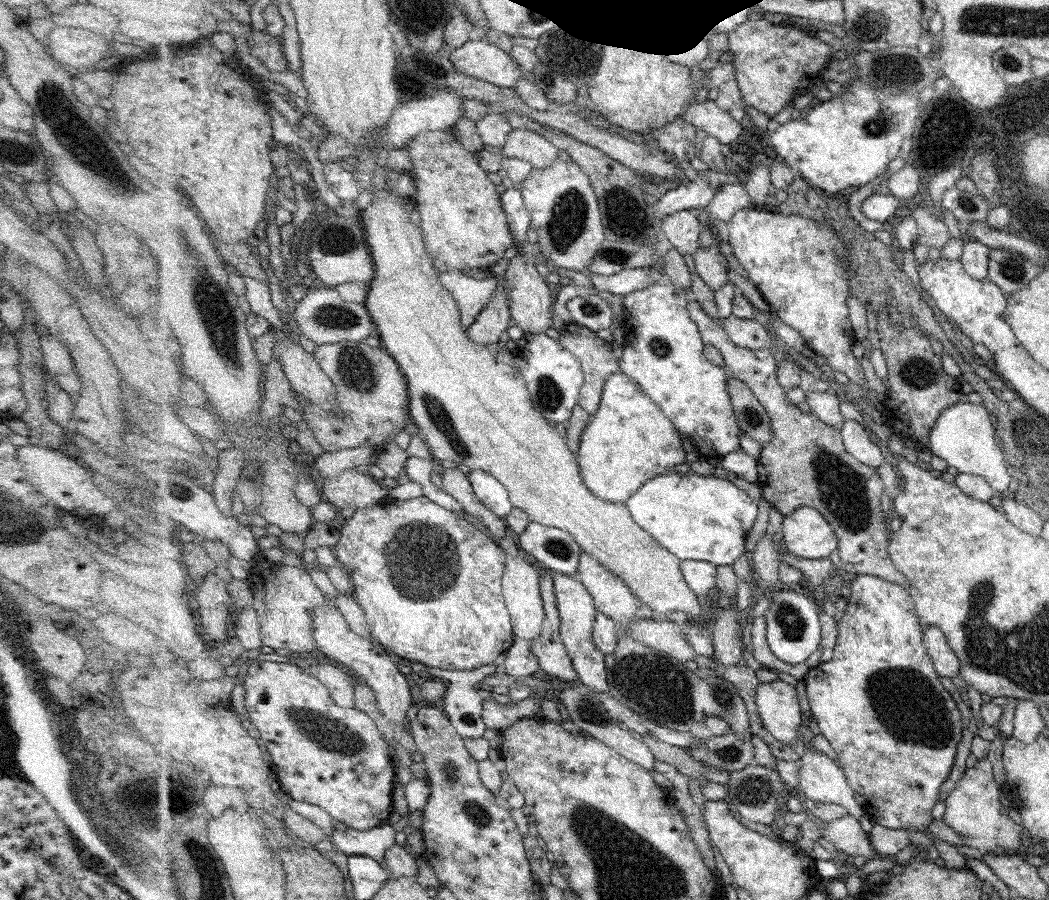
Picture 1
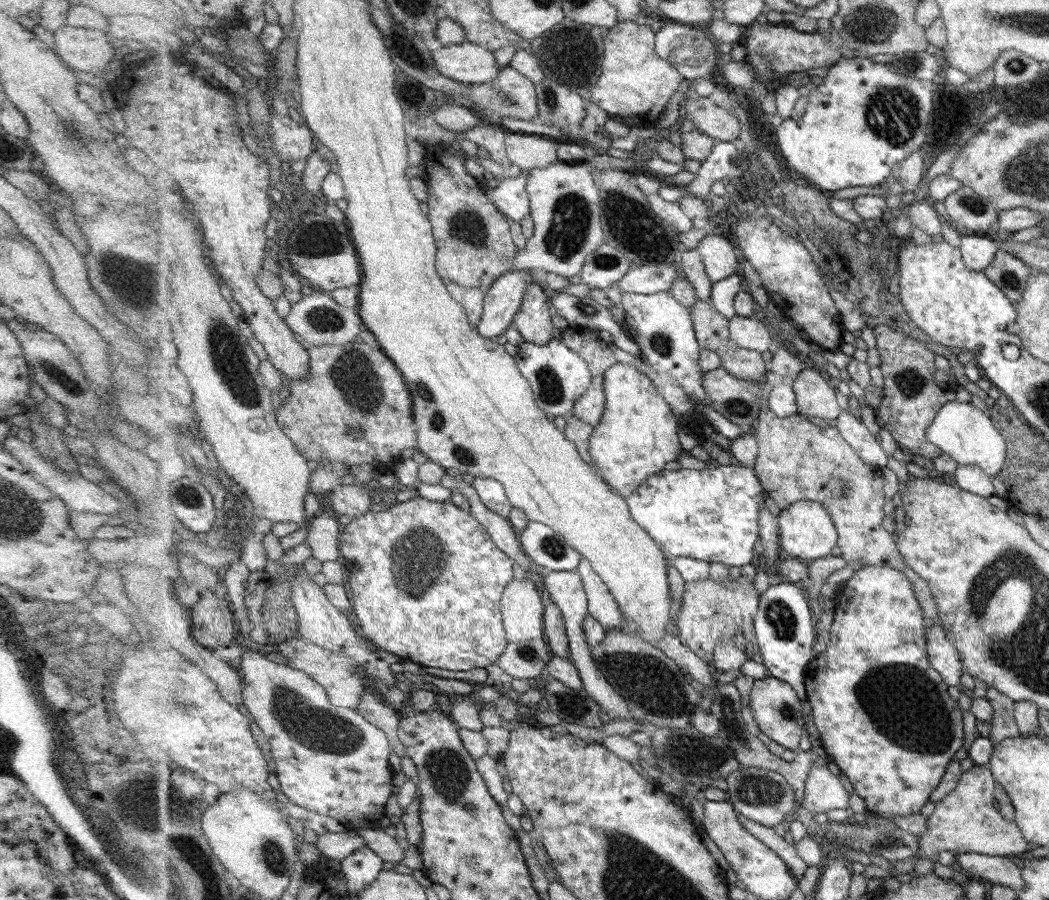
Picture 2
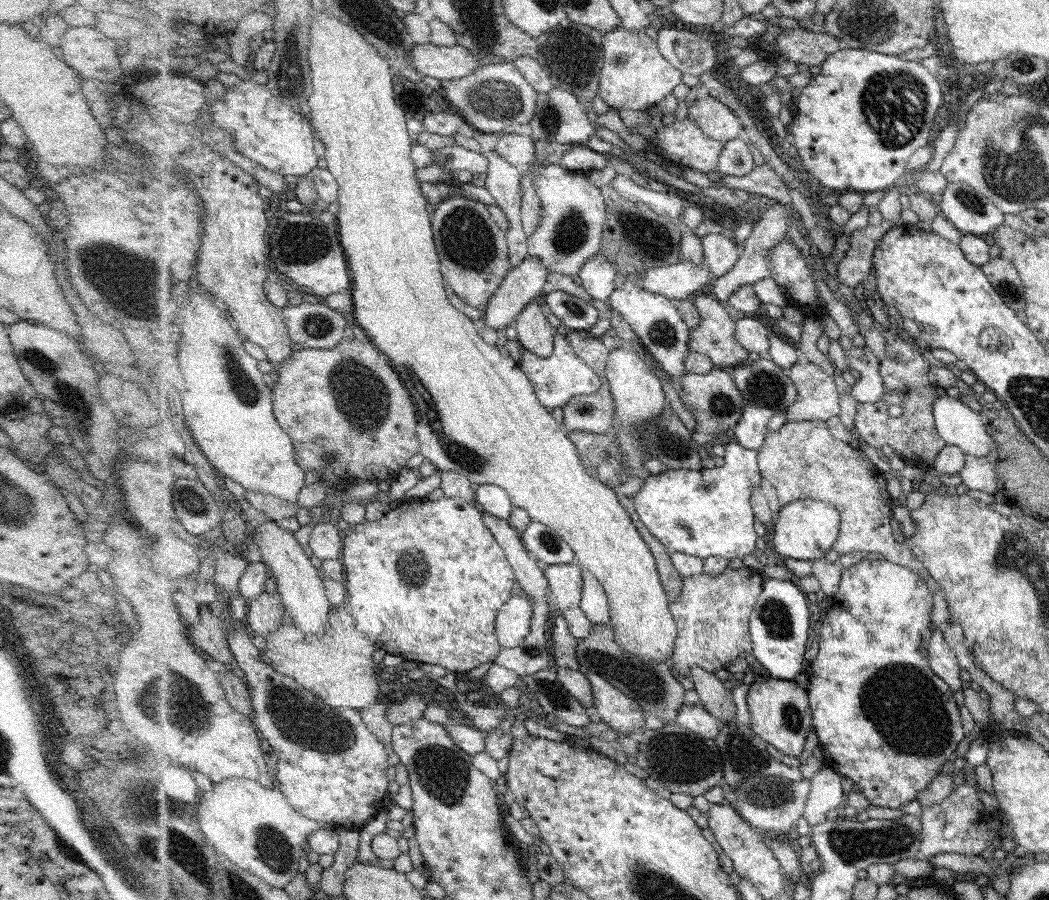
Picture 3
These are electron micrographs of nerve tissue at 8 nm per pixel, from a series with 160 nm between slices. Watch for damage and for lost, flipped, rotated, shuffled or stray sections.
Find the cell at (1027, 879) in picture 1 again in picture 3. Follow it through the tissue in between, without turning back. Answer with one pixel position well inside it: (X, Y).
(961, 863)

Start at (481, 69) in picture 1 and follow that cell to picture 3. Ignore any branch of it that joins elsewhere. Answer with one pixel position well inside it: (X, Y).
(445, 64)

